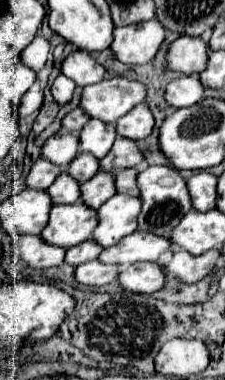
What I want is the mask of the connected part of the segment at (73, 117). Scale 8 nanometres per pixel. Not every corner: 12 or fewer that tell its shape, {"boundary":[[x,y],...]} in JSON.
{"boundary":[[81,108],[63,118],[63,128],[79,134],[91,118]]}

